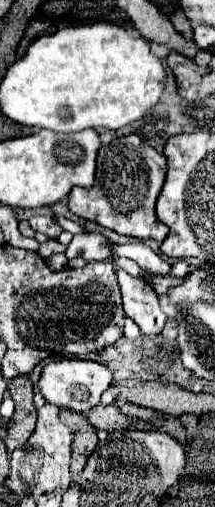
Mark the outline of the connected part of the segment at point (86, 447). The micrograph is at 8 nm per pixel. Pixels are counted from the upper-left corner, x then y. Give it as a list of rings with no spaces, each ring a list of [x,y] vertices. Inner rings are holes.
[[[61,409],[59,411],[59,419],[73,429],[73,443],[71,443],[71,451],[73,451],[73,461],[71,461],[71,471],[79,471],[85,467],[85,459],[93,453],[95,445],[97,445],[97,433],[95,429],[87,423],[87,419],[79,413],[73,413],[69,409]]]

